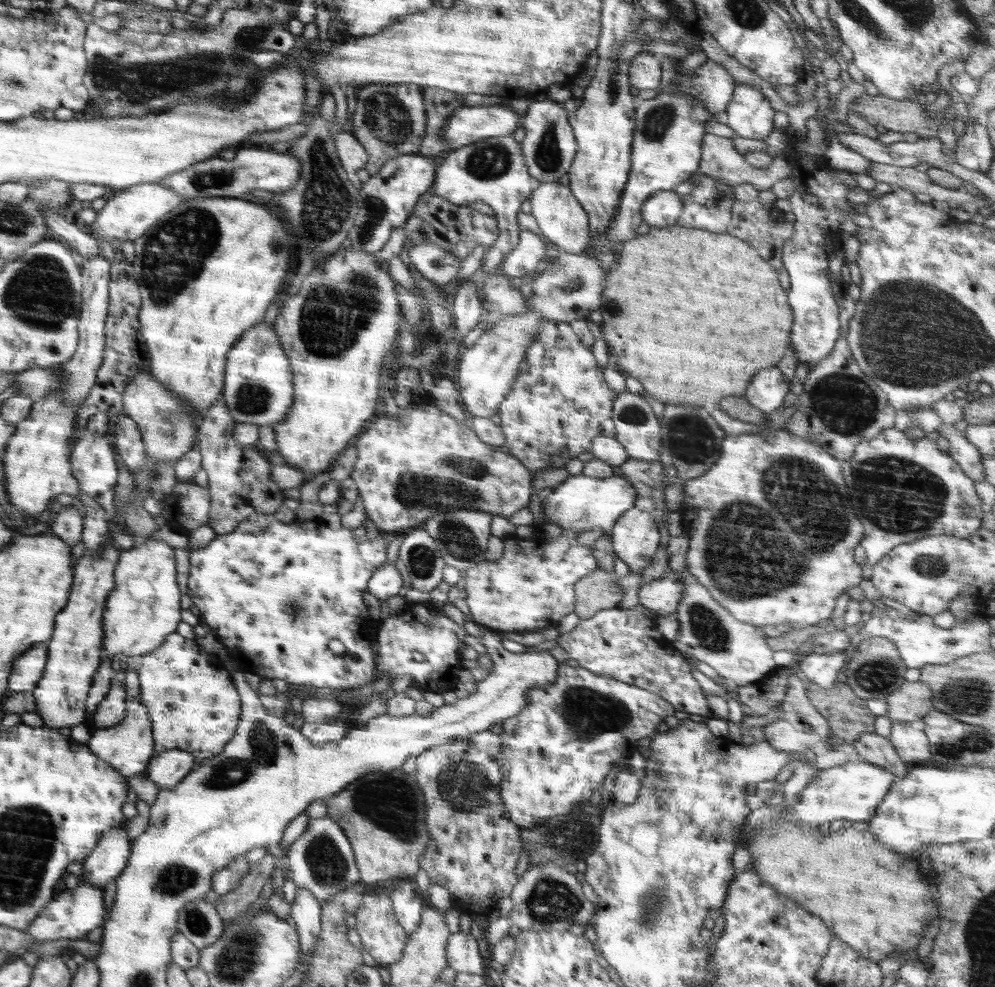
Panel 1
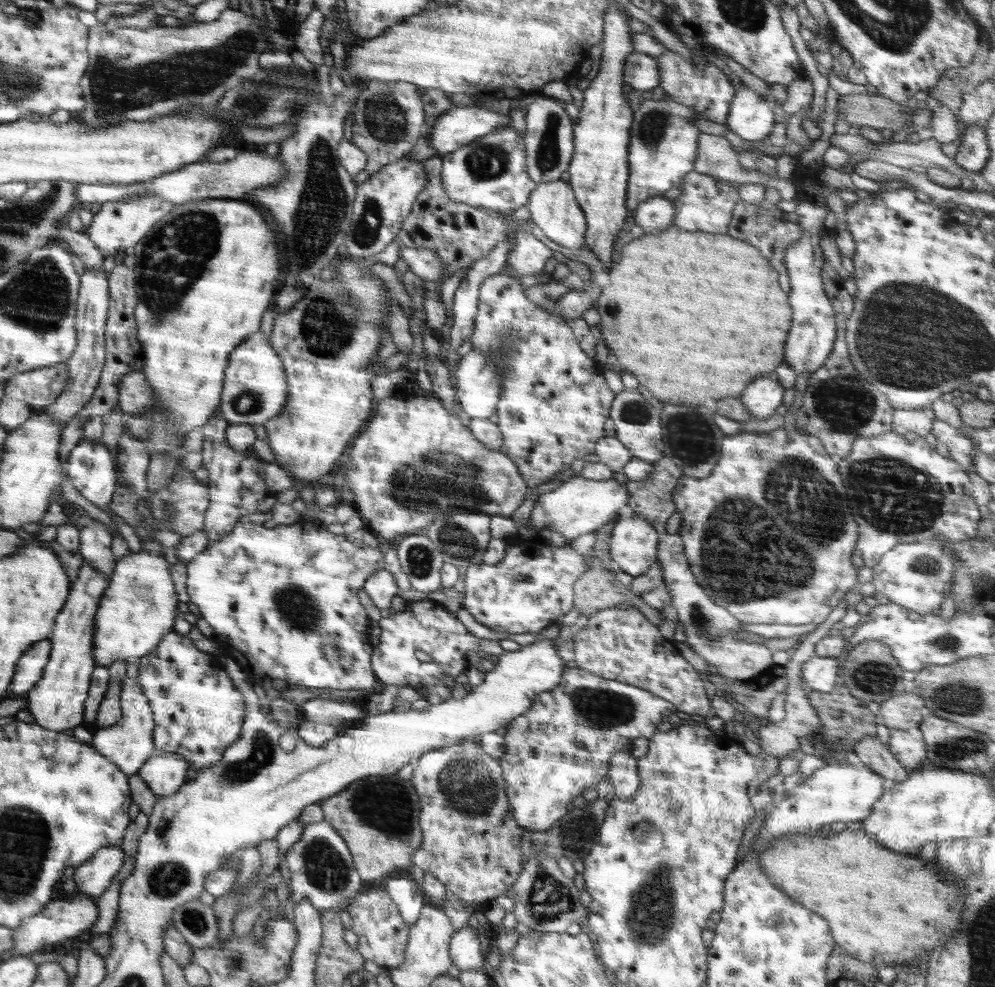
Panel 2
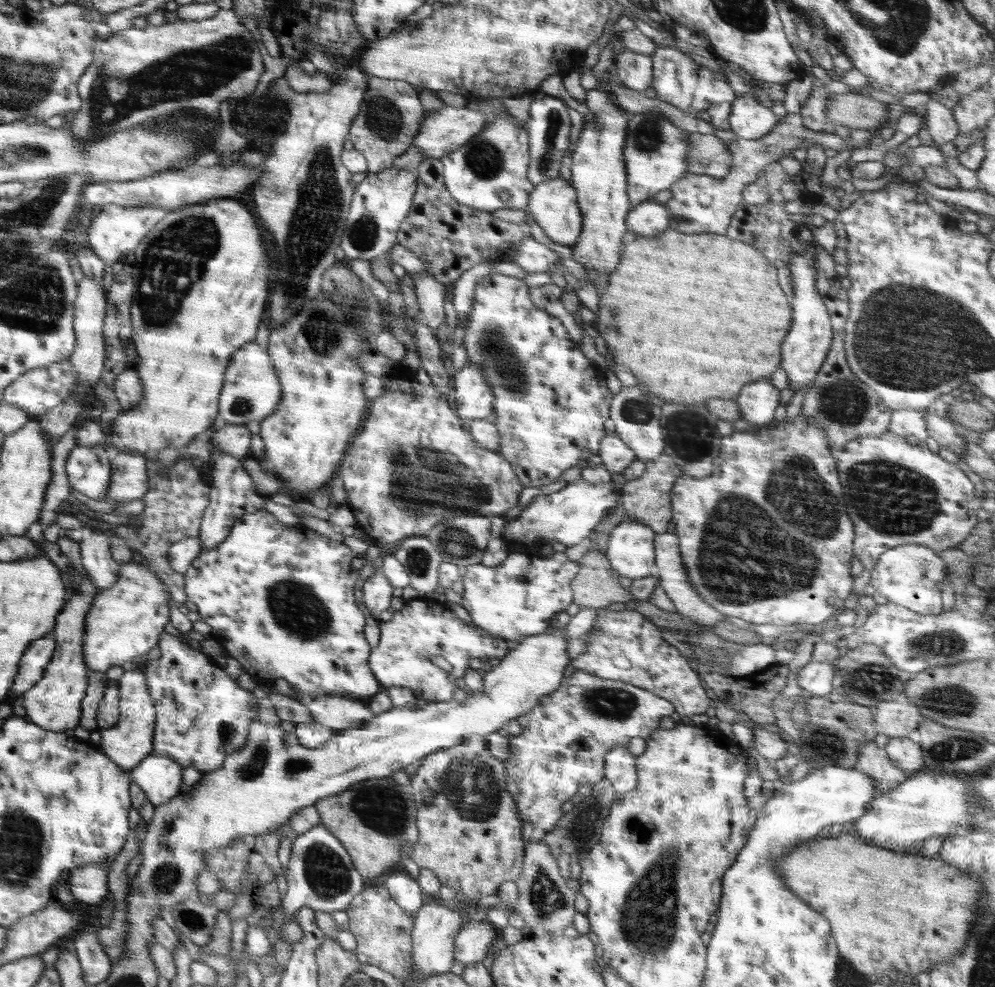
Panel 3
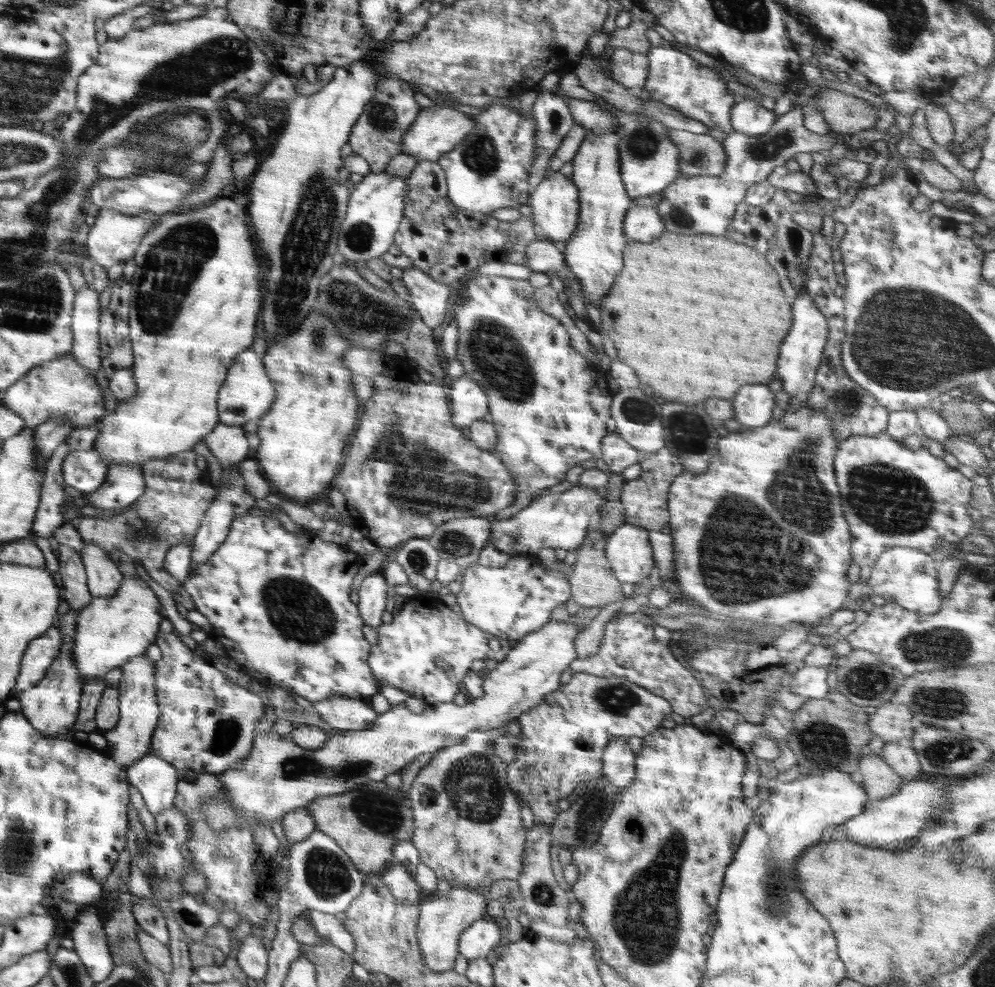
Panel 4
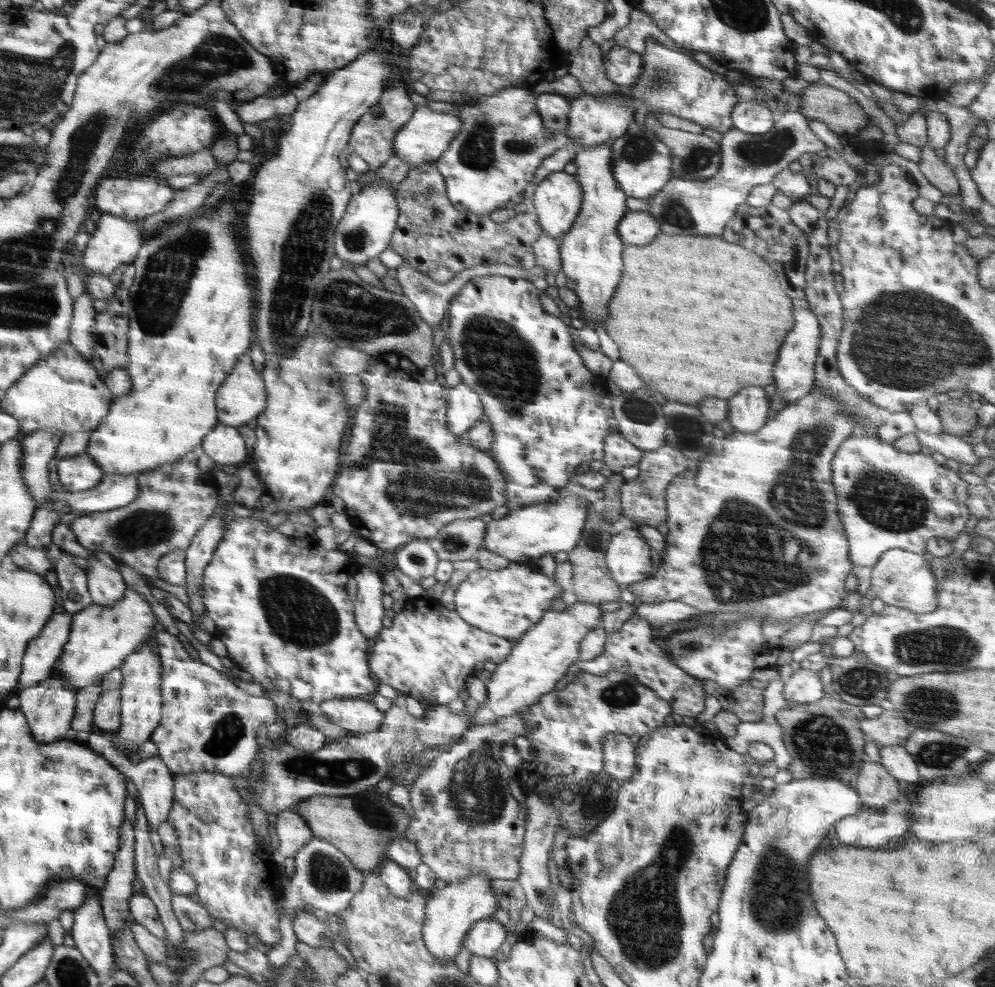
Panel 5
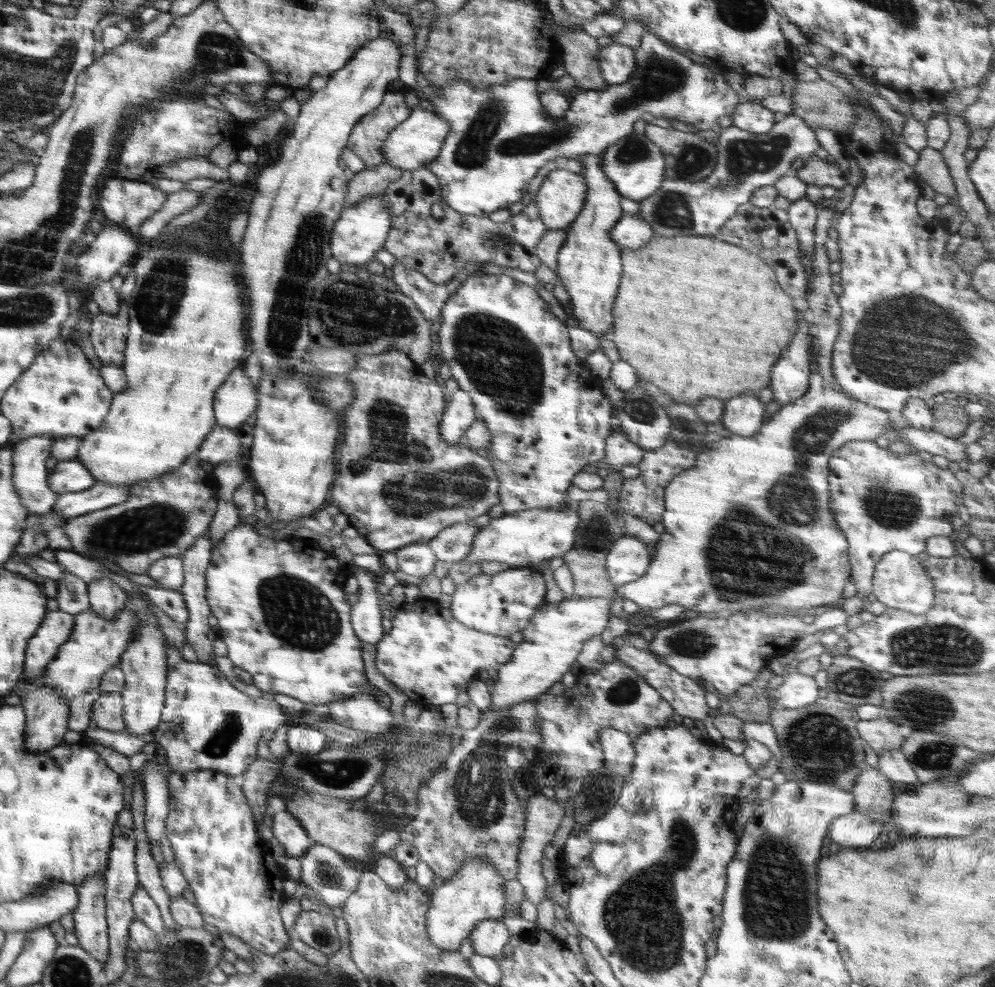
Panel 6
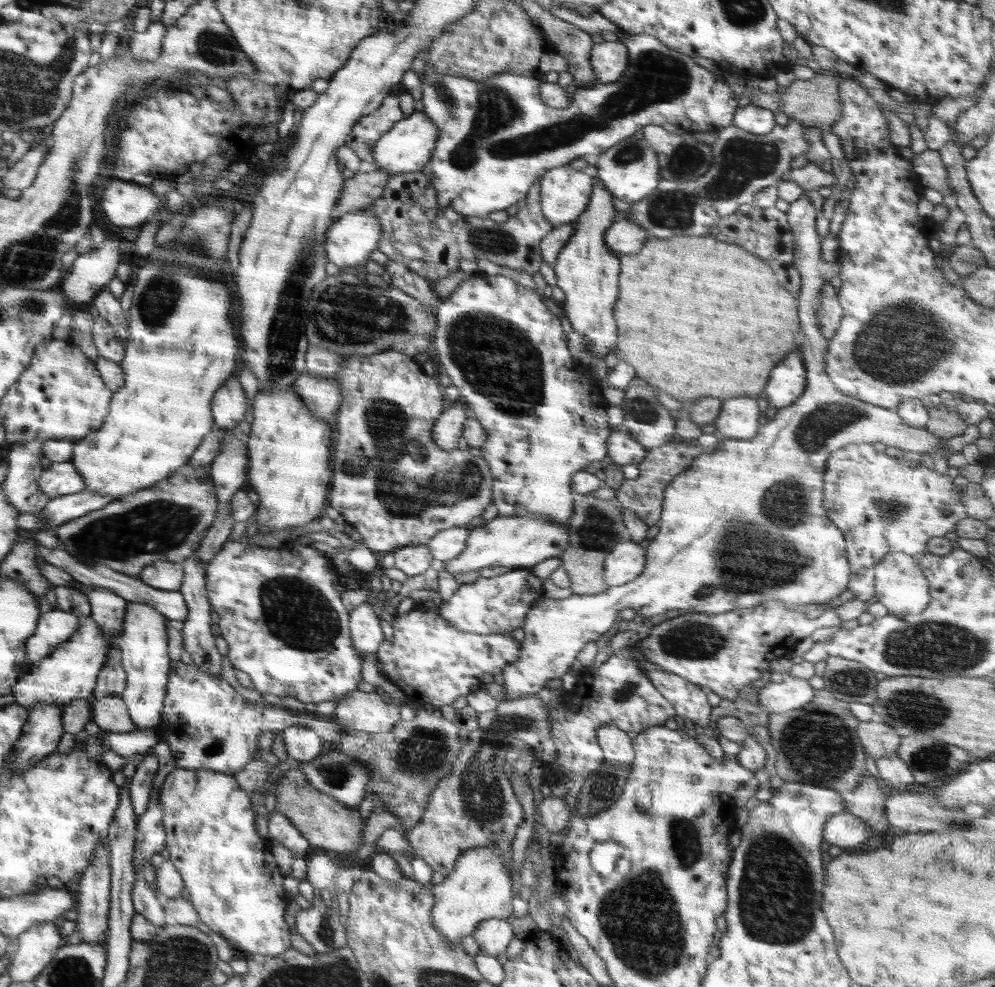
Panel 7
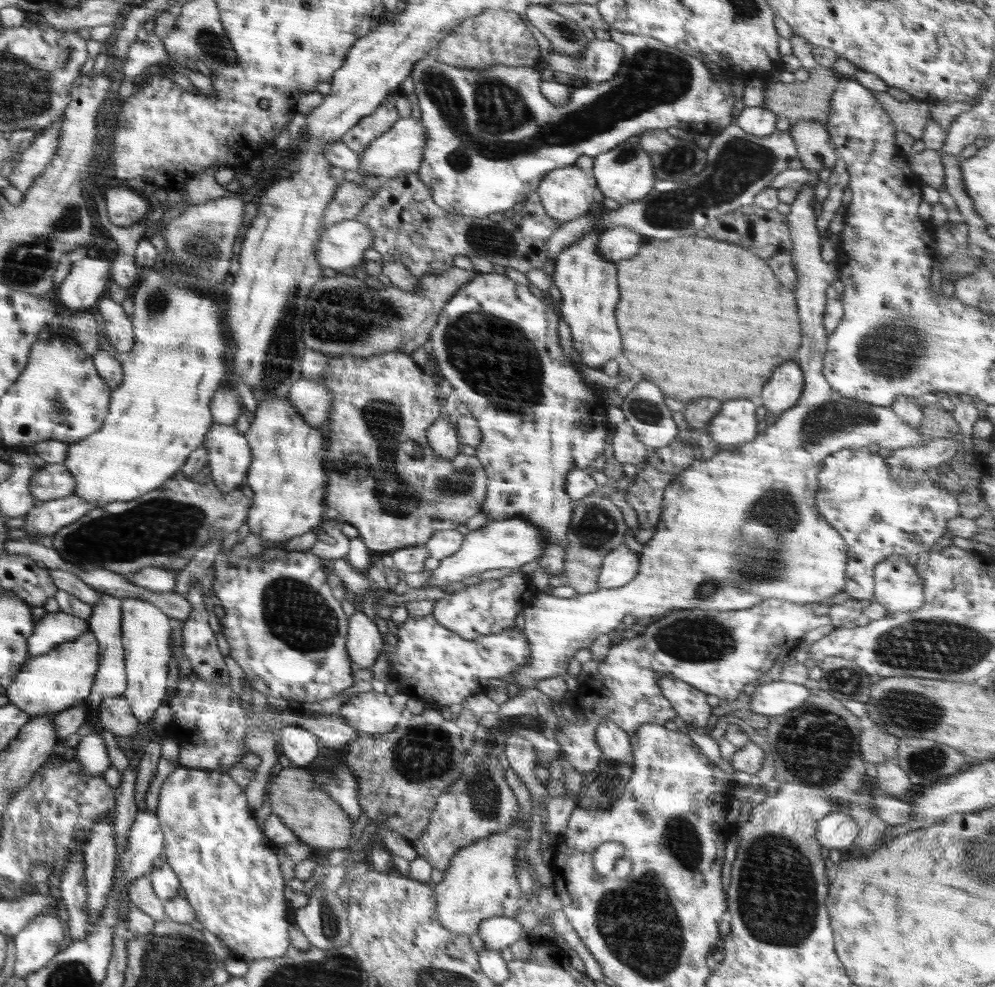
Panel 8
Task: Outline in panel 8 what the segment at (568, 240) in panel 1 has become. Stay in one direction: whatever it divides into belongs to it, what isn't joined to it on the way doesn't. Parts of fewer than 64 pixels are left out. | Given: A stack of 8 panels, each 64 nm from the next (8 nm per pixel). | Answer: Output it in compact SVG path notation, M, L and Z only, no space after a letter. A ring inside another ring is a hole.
M571 165L552 170L536 191L546 214L561 225L590 212L596 184L592 174Z

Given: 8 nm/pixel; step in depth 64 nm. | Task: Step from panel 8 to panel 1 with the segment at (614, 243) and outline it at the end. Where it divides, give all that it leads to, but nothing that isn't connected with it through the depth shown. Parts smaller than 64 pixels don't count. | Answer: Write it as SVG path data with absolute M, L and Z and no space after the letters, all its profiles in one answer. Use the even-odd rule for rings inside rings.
M676 191L654 193L642 204L642 221L652 227L664 228L674 225L682 214L682 197Z

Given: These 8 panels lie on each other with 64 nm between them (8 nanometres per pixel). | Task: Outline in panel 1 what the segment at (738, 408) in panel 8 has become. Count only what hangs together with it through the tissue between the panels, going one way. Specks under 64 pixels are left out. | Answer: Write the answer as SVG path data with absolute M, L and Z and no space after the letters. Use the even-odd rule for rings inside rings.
M777 366L766 368L756 372L743 397L753 407L776 416L776 409L784 404L784 398L790 392L790 385Z

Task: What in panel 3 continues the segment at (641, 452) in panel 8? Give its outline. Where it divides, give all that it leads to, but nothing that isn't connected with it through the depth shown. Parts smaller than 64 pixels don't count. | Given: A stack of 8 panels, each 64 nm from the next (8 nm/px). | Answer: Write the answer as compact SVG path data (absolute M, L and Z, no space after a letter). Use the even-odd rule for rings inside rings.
M616 434L606 436L600 441L598 456L606 469L615 475L620 473L634 462L635 452Z

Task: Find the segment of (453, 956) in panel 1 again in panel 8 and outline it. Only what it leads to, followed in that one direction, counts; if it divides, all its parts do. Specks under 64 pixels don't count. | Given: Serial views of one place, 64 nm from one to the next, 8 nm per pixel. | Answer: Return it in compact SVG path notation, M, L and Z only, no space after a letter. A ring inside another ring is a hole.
M496 916L482 921L477 933L484 940L484 946L487 949L500 951L510 947L517 940L527 937L523 926L515 917L504 916Z

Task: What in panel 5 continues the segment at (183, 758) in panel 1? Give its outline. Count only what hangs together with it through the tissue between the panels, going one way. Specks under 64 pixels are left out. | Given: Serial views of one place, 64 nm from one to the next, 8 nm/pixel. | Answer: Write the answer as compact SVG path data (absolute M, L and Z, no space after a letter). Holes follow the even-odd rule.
M90 733L88 738L88 746L101 753L106 760L115 765L126 776L130 776L132 784L135 784L138 792L142 808L144 808L147 818L146 825L150 825L158 830L158 825L162 825L162 821L166 820L172 808L172 798L174 798L174 773L163 763L158 757L149 757L141 759L139 762L132 763L129 758L125 758L124 754L120 754L114 746L109 746L109 741L98 733Z

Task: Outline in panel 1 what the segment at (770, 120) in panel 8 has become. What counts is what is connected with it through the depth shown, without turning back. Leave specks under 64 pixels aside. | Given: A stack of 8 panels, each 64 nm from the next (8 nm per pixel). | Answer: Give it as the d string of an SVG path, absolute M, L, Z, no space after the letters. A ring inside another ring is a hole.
M737 83L730 101L727 103L727 106L717 114L716 120L732 128L739 137L762 141L775 130L773 122L775 113L776 110L772 108L768 98L764 96L762 91L756 90L755 87L747 83Z

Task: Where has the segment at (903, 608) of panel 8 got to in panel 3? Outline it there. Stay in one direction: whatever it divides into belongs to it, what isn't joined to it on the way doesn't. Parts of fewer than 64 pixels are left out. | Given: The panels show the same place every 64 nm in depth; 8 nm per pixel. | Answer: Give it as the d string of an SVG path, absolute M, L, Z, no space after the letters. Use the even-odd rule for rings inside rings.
M920 544L895 546L883 552L870 572L869 584L876 594L899 606L920 613L920 616L941 614L941 589L945 584L946 564L938 551Z

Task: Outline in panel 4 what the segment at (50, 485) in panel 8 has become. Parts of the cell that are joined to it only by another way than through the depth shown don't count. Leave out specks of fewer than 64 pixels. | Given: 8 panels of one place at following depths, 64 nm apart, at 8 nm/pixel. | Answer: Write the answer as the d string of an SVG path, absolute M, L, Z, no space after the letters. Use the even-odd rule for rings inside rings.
M94 449L73 450L62 460L64 484L81 493L96 492L106 482L108 469L105 457Z

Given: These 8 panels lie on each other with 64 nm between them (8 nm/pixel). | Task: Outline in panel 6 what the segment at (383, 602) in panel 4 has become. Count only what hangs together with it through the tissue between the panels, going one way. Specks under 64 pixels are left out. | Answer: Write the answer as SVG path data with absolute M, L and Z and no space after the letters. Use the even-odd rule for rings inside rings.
M353 570L352 572L356 572L353 575L360 585L360 596L358 596L358 602L351 608L351 626L363 646L365 644L376 646L385 633L381 623L386 615L378 599L379 582L376 581L373 572L366 572L366 570Z

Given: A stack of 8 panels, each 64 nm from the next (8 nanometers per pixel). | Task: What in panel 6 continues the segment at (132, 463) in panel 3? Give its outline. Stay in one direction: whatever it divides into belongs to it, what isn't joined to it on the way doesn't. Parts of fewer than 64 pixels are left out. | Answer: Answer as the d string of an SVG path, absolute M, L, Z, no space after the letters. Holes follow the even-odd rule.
M96 483L92 488L80 492L69 492L58 496L50 511L65 518L79 517L95 510L124 504L130 494L130 485L116 487L110 483Z

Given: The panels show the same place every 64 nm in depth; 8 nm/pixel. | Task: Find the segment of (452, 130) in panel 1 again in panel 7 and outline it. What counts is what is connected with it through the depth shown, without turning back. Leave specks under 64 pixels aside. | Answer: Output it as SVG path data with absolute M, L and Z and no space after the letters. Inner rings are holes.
M422 111L414 112L400 120L385 136L382 136L372 150L372 157L378 170L386 170L389 174L420 172L431 160L436 149L439 127Z

